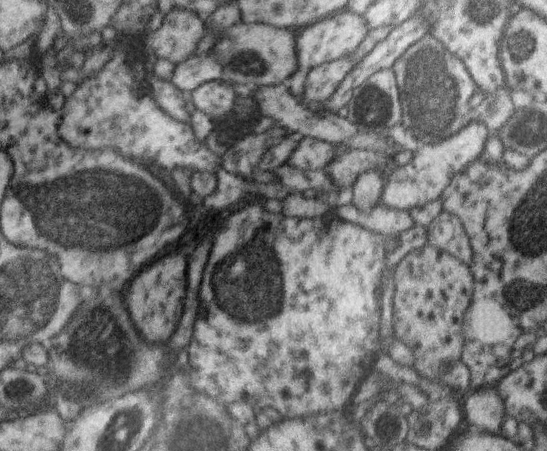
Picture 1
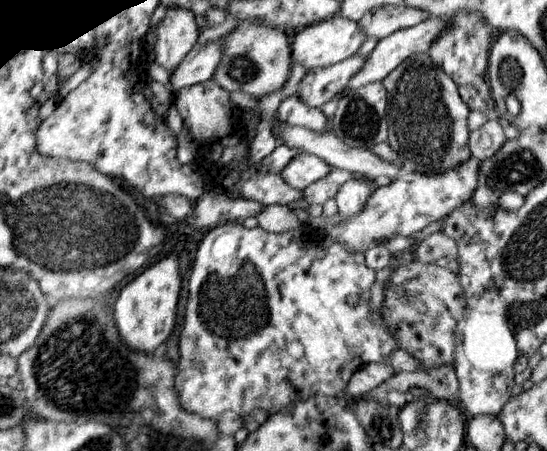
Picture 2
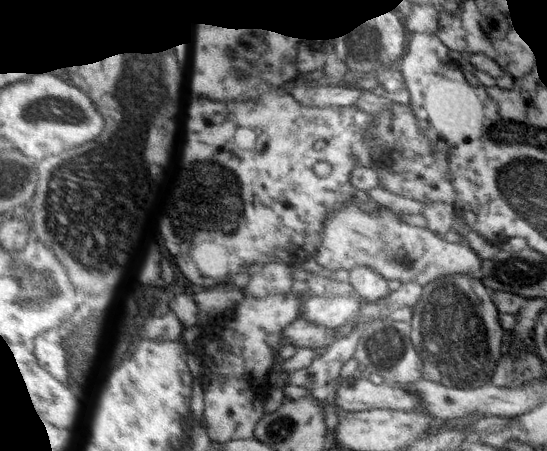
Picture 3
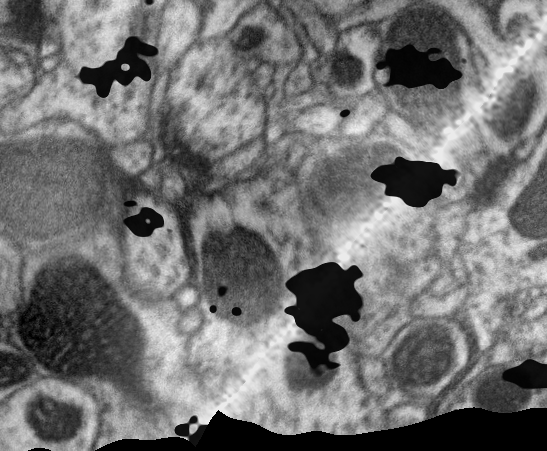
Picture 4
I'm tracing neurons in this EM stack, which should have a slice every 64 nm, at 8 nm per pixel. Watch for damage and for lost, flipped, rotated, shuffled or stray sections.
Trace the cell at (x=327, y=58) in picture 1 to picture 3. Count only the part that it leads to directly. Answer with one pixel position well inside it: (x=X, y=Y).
(x=380, y=430)

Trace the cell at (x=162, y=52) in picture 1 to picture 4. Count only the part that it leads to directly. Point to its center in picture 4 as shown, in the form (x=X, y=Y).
(x=181, y=21)

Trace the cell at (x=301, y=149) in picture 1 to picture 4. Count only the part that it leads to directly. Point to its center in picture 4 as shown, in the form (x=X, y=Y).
(x=322, y=120)

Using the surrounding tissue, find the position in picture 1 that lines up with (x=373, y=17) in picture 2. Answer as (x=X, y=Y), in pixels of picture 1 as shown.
(x=382, y=5)

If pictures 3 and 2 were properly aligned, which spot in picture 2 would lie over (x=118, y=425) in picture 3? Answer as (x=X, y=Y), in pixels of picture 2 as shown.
(x=91, y=114)

